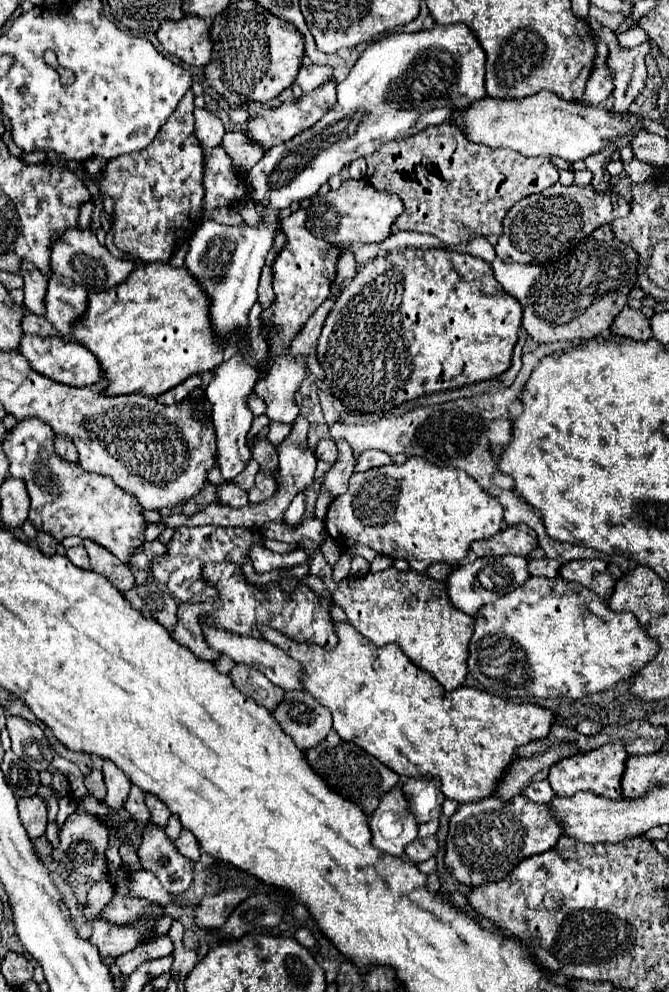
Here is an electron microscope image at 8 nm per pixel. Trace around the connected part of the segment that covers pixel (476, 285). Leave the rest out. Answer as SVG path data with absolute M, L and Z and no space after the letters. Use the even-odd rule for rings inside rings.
M407 248L393 252L391 258L389 254L373 258L361 266L357 276L341 290L323 324L317 342L317 360L325 372L325 386L331 394L347 398L349 410L387 412L427 394L501 376L511 366L522 315L521 304L503 290L485 260L445 248Z

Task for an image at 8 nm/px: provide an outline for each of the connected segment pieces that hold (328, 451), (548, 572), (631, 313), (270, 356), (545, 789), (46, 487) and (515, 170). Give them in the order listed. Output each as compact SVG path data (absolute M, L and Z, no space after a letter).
M323 438L323 440L317 444L317 448L315 448L315 456L317 456L319 460L325 460L327 464L333 464L333 462L337 460L337 446L335 446L335 442Z
M529 558L529 574L531 576L545 576L545 578L555 578L559 574L559 560L549 560L549 558L543 558L543 560L531 560Z
M625 306L613 320L611 324L611 334L617 336L627 336L633 340L649 340L651 328L649 328L649 318L645 318L639 310L633 310Z
M299 208L289 218L281 220L281 228L287 234L287 244L281 248L273 262L273 290L275 300L261 314L261 330L267 342L267 356L261 364L261 378L257 380L255 394L265 400L267 416L271 420L293 424L299 416L299 406L295 402L295 394L305 380L307 374L307 356L293 356L291 342L303 330L313 312L321 306L321 302L329 296L331 282L335 280L339 246L331 246L325 240L315 238L305 228L307 212Z
M539 780L539 782L529 784L529 786L525 788L523 796L527 796L531 802L541 802L541 804L545 804L545 802L549 800L549 796L553 796L553 790L551 790L551 786L549 786L547 780Z
M25 418L3 438L3 452L9 460L9 474L23 478L31 498L29 520L35 530L51 532L59 542L65 536L91 538L127 562L135 548L143 544L143 508L135 496L123 492L101 474L89 474L77 464L65 464L53 448L53 430L37 420Z
M445 122L441 126L429 126L405 140L383 144L373 152L373 156L367 156L367 180L377 190L397 194L403 200L405 210L395 220L395 228L431 234L451 248L469 240L471 234L501 236L503 218L509 208L529 194L539 194L541 190L559 182L559 172L547 156L527 158L513 150L493 150L489 146L475 144L465 140L463 132L455 124Z

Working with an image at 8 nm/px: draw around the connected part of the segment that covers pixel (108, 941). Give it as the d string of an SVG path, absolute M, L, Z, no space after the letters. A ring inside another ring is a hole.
M95 918L93 920L93 934L89 942L93 942L101 956L117 958L129 950L133 950L139 942L141 936L145 936L145 928L149 928L149 922L135 924L135 928L109 928L105 920Z

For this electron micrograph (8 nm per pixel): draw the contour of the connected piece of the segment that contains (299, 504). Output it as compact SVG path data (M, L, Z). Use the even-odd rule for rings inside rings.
M303 490L291 500L291 504L289 504L287 512L285 512L285 524L289 524L289 526L299 524L301 518L305 516L305 506L307 506L307 492Z

